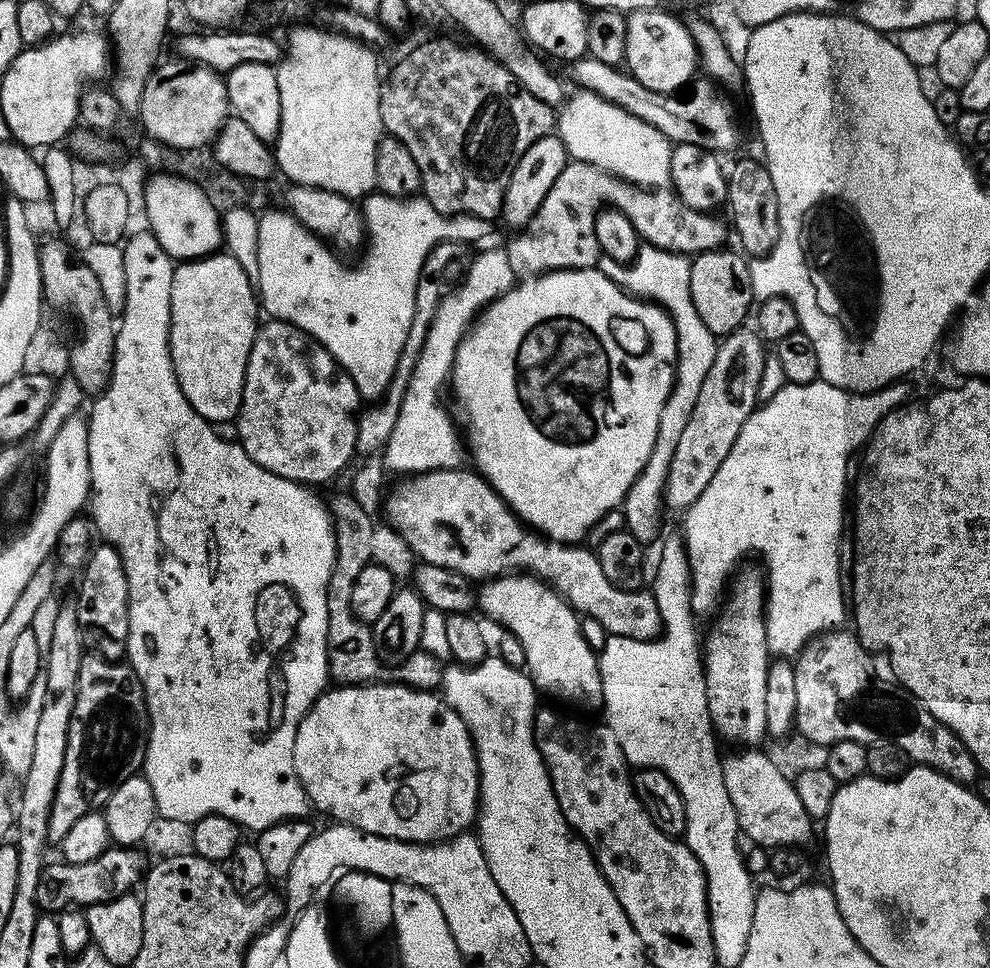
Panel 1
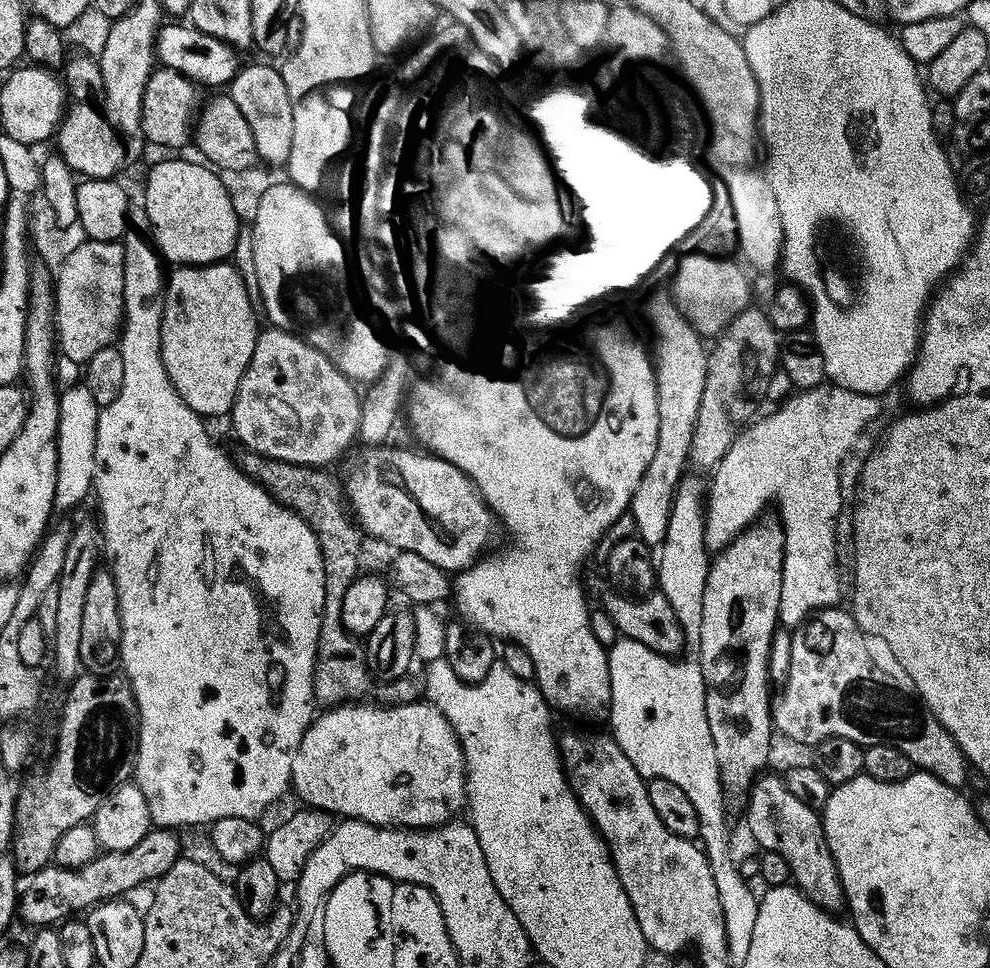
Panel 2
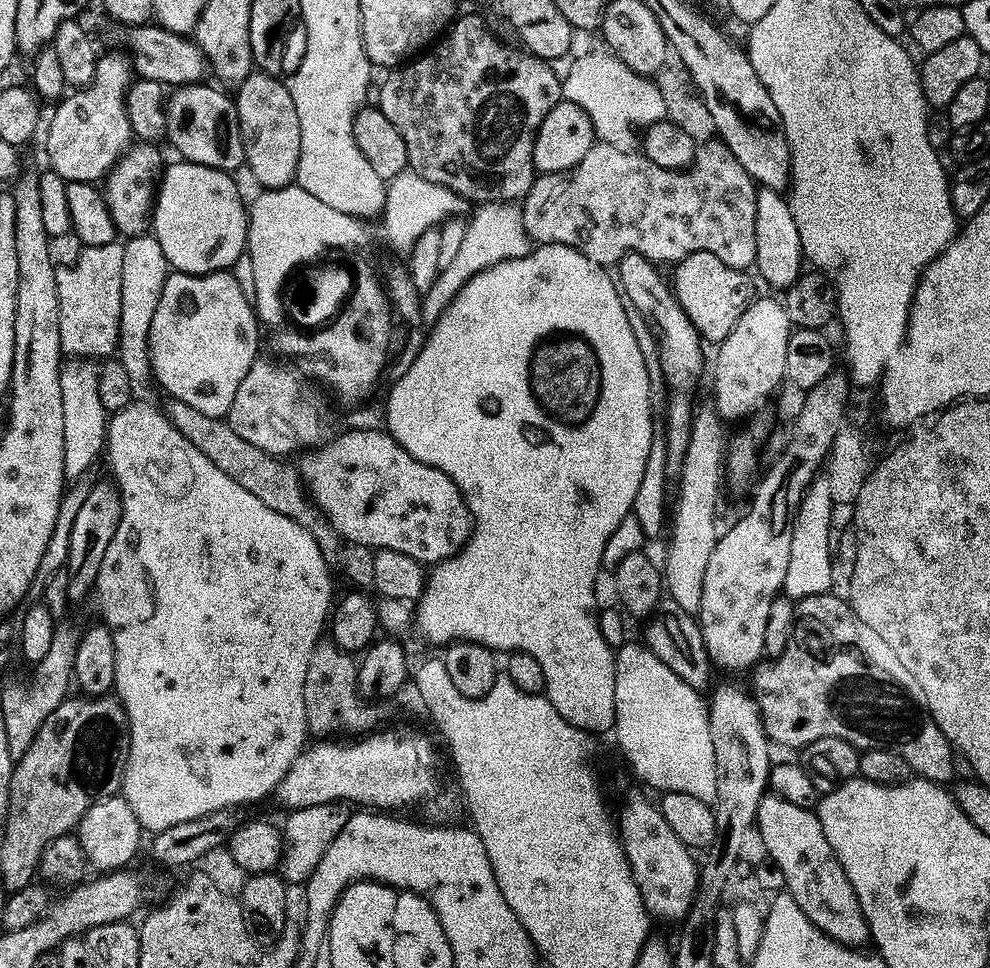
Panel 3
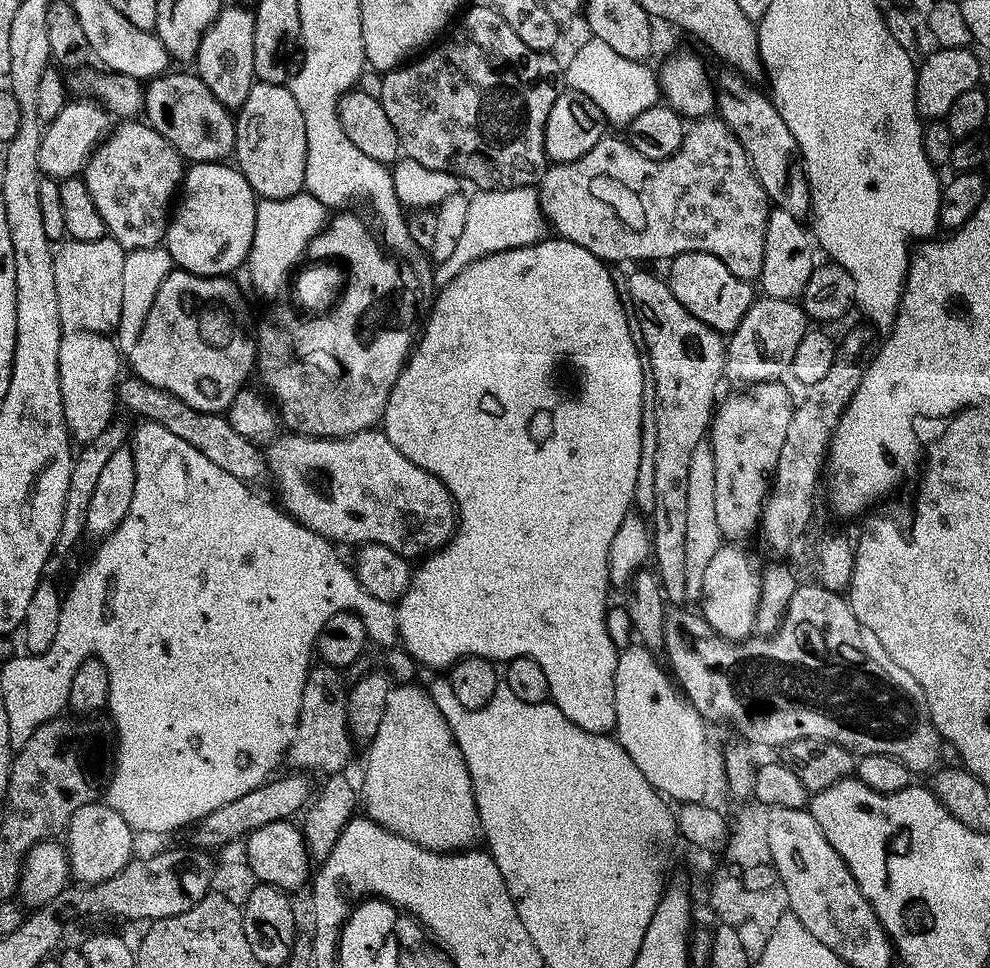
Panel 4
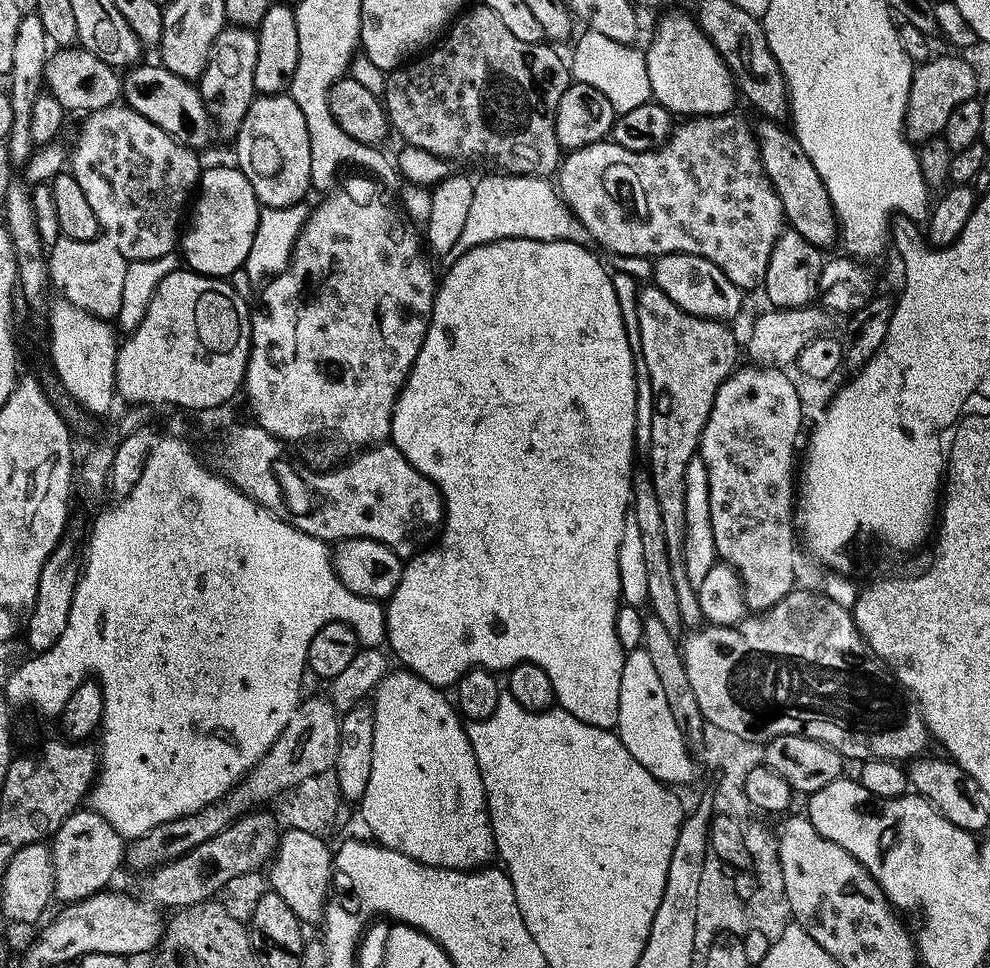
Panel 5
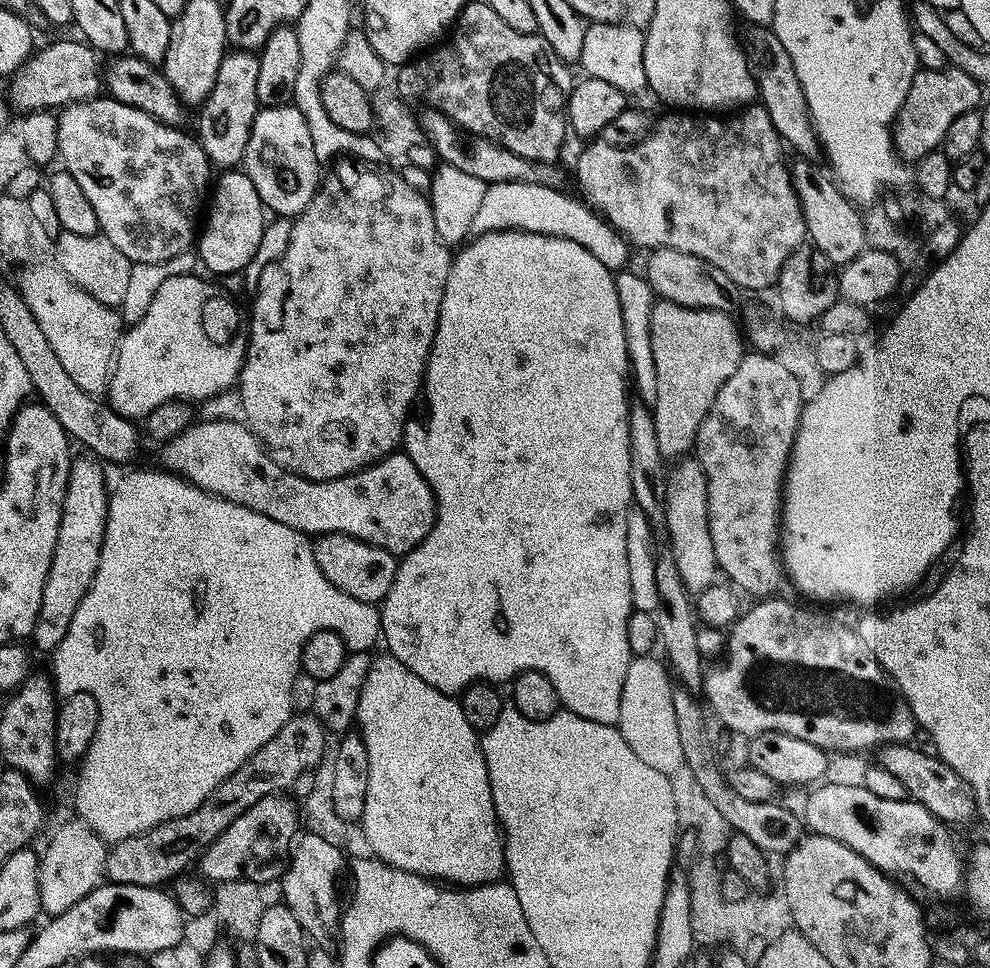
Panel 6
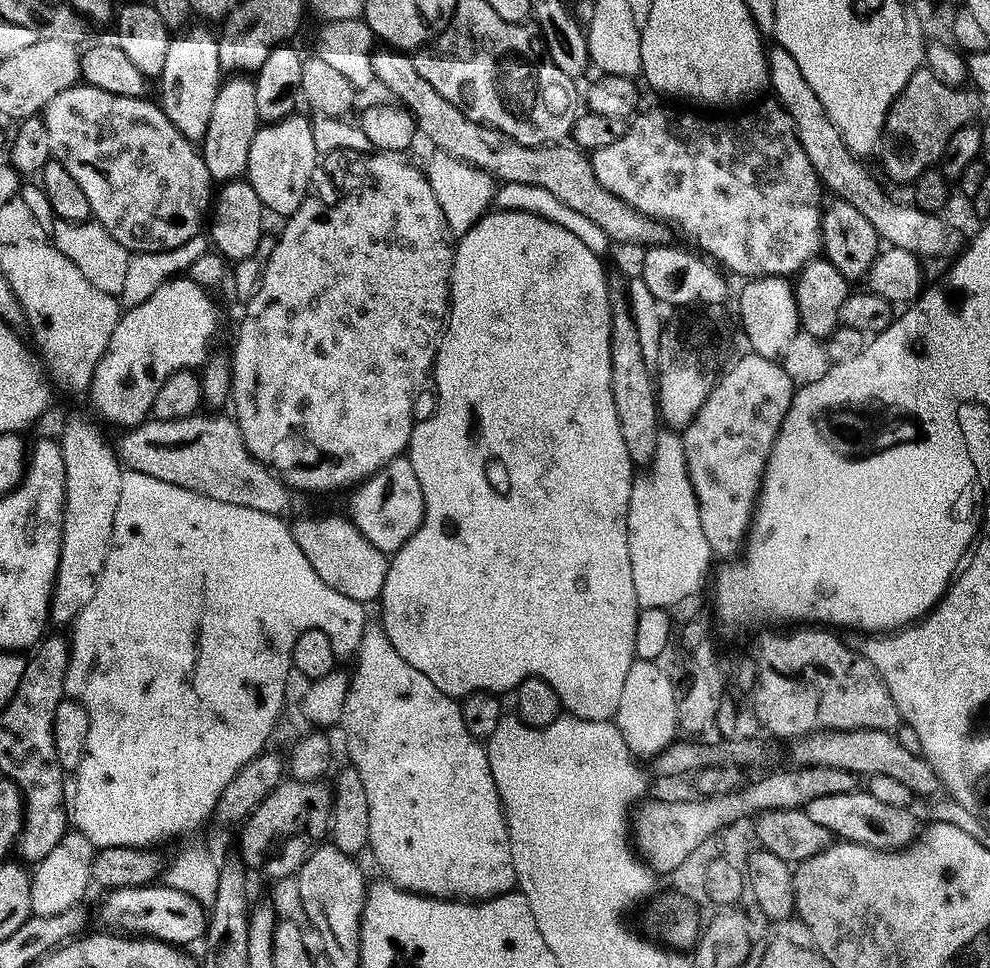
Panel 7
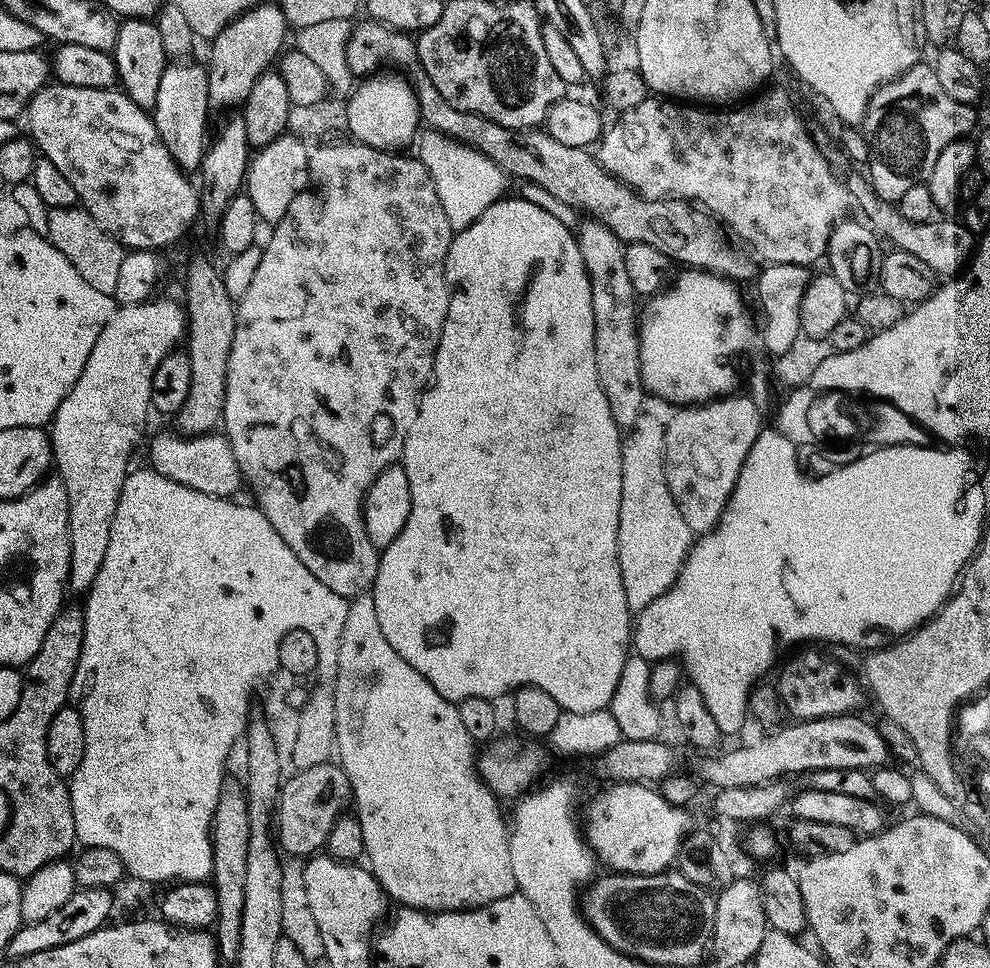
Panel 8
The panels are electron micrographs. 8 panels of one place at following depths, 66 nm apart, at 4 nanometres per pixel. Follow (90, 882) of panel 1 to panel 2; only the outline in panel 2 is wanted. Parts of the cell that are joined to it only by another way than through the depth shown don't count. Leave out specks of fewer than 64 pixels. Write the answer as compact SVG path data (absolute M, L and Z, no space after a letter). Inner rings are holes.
M151 829L145 838L130 850L99 853L94 859L80 868L63 868L51 864L29 877L29 884L18 896L17 913L19 919L34 926L49 927L61 923L74 910L95 907L99 903L123 897L144 882L154 882L170 870L170 866L181 857L182 842L173 829Z

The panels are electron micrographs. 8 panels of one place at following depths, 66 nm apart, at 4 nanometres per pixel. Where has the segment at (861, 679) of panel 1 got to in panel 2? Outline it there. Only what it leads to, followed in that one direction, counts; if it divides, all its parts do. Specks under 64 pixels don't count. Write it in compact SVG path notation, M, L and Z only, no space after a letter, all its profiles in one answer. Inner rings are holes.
M840 606L822 608L819 612L813 612L792 632L790 666L784 675L782 687L780 697L776 696L771 701L772 722L777 733L811 746L832 736L849 739L864 748L875 744L898 746L898 750L902 750L902 754L906 754L917 769L937 776L951 788L965 787L970 765L964 759L964 751L958 742L954 742L942 722L930 718L924 701L916 695L914 682L906 670L902 670L902 666L890 658L884 642L862 631L851 611L844 609L843 612Z

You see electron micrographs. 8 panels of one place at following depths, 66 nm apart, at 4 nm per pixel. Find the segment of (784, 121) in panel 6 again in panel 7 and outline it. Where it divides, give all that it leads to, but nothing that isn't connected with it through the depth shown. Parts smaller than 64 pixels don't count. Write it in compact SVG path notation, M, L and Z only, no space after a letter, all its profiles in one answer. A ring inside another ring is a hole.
M773 47L773 52L767 53L768 61L768 83L770 92L773 92L775 99L788 111L788 116L792 120L792 129L796 131L798 142L802 146L802 150L806 150L806 158L810 158L810 166L814 166L816 175L820 178L820 183L825 189L828 188L839 199L850 202L864 215L874 226L876 235L880 237L885 245L901 248L910 254L914 254L917 258L926 256L944 256L952 258L961 251L962 239L960 240L960 232L948 220L943 220L940 214L936 212L926 212L922 208L917 208L915 203L899 204L896 200L891 200L886 193L880 189L880 184L863 168L861 161L853 156L852 152L844 144L844 139L838 134L838 130L834 126L834 122L830 122L830 118L826 114L826 110L822 106L822 102L818 102L818 94L814 94L814 90L810 90L810 82L806 82L806 78L802 78L802 70L798 70L798 62L794 62L794 58L785 48Z

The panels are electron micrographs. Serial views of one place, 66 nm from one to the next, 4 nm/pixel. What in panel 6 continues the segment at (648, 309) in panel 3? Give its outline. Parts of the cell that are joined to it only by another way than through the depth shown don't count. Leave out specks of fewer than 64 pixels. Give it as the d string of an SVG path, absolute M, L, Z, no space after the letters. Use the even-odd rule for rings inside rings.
M657 299L652 305L652 313L649 314L649 346L654 362L656 396L650 401L650 411L654 418L654 434L658 434L658 450L665 458L680 458L693 451L698 430L718 390L726 378L734 374L746 355L746 340L741 325L739 328L732 318L727 312L687 308L669 300Z

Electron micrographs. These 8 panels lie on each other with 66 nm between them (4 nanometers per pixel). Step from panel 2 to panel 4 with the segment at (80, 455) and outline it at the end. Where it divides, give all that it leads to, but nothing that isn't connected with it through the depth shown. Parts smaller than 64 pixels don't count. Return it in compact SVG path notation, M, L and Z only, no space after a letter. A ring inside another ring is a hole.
M65 331L60 338L58 366L60 367L60 393L64 403L64 423L71 439L83 446L97 438L114 419L118 408L116 385L121 377L122 353L115 339L99 332Z

